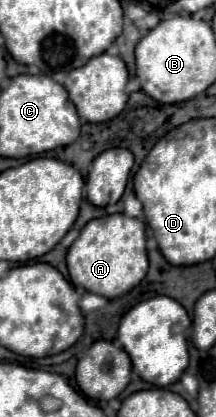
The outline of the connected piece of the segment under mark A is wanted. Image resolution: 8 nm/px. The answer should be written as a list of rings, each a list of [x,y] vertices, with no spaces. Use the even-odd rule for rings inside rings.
[[[125,213],[91,219],[81,229],[81,235],[75,239],[75,243],[69,247],[67,267],[73,285],[95,295],[115,299],[131,291],[135,285],[141,283],[149,267],[145,249],[145,223]]]

